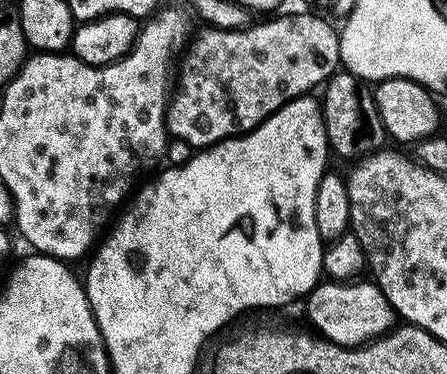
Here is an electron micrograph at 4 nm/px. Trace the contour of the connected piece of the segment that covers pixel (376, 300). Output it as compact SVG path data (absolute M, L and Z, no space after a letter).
M353 281L351 283L321 282L313 289L306 300L308 319L312 322L311 330L322 339L329 339L339 347L365 347L389 335L397 326L396 310L386 301L382 289L375 282Z

